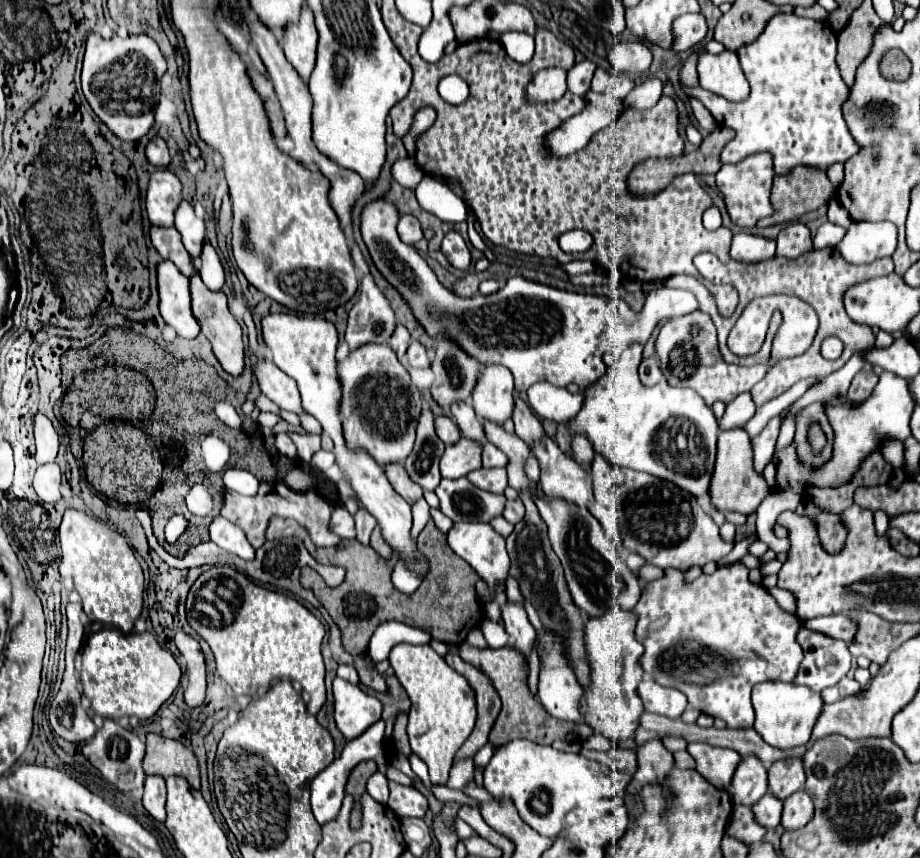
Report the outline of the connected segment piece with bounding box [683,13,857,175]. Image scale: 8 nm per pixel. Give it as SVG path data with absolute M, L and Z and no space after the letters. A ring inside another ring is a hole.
M779 13L767 23L763 33L751 45L743 45L737 49L741 69L751 85L751 95L745 101L731 103L719 95L713 95L711 91L705 91L703 87L687 89L687 85L683 85L683 91L687 95L697 97L711 111L717 123L735 131L735 139L723 147L723 165L739 163L755 153L771 153L775 175L779 175L789 173L791 169L795 169L795 165L827 169L833 163L845 163L847 157L851 157L851 153L857 151L857 145L851 141L846 122L841 115L841 103L847 99L849 87L839 75L839 67L835 63L835 49L835 33L825 21L803 19L795 13Z

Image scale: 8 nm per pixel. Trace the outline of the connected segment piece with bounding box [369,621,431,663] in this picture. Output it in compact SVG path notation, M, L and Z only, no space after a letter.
M385 621L375 629L371 643L369 643L369 657L375 663L381 663L389 657L391 647L397 643L411 643L411 645L425 645L429 643L431 635L425 633L423 629L413 629L411 625L403 625L397 621Z

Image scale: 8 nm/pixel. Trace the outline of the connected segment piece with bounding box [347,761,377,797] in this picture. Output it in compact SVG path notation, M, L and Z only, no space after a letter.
M363 761L359 763L351 775L349 775L349 783L347 783L347 793L351 793L353 797L359 797L365 791L365 783L367 779L377 771L375 761Z

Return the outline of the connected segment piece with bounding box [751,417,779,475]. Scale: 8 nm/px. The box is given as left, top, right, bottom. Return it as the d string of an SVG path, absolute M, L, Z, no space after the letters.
M773 417L773 419L767 423L767 427L765 427L757 437L751 439L753 465L755 465L755 471L757 471L759 475L763 475L763 469L765 469L767 463L771 461L777 435L779 435L779 419Z

